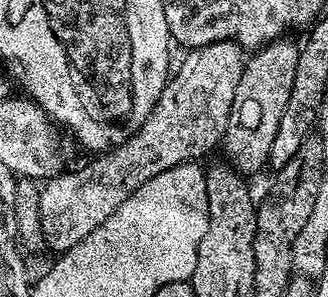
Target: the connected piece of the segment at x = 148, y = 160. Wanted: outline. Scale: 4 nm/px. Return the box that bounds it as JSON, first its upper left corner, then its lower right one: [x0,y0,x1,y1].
[39,40,246,254]

